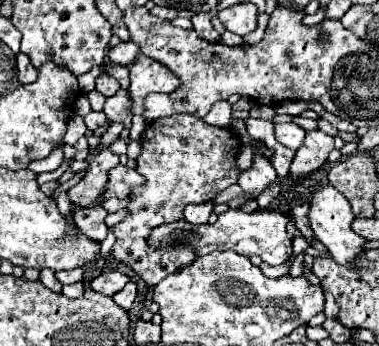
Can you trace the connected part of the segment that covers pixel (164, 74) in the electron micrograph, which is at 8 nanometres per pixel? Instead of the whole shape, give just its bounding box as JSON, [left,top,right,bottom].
[129,56,181,114]

